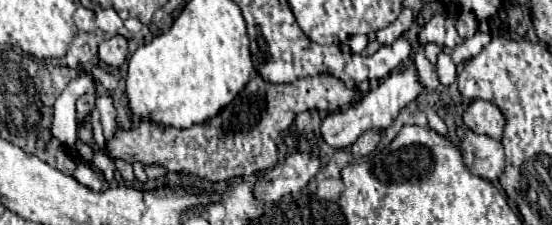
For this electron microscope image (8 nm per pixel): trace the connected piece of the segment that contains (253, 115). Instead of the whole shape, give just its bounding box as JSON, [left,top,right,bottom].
[107,73,357,181]

